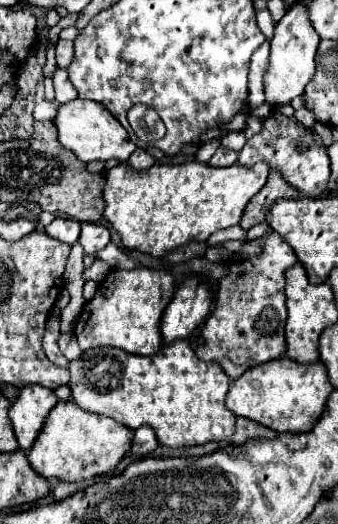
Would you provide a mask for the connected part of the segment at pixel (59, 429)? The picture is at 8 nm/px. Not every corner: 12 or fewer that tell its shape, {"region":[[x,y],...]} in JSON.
{"region":[[58,402],[28,450],[46,480],[116,468],[134,430]]}

